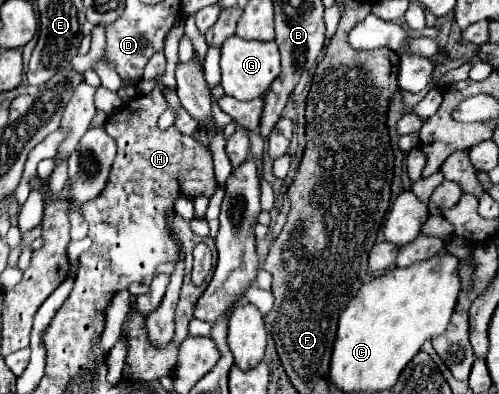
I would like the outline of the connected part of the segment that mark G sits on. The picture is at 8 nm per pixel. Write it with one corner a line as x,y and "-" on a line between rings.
238,35
228,37
220,47
220,67
222,67
222,89
226,95
240,101
262,97
266,87
278,77
280,53
274,41
246,41

